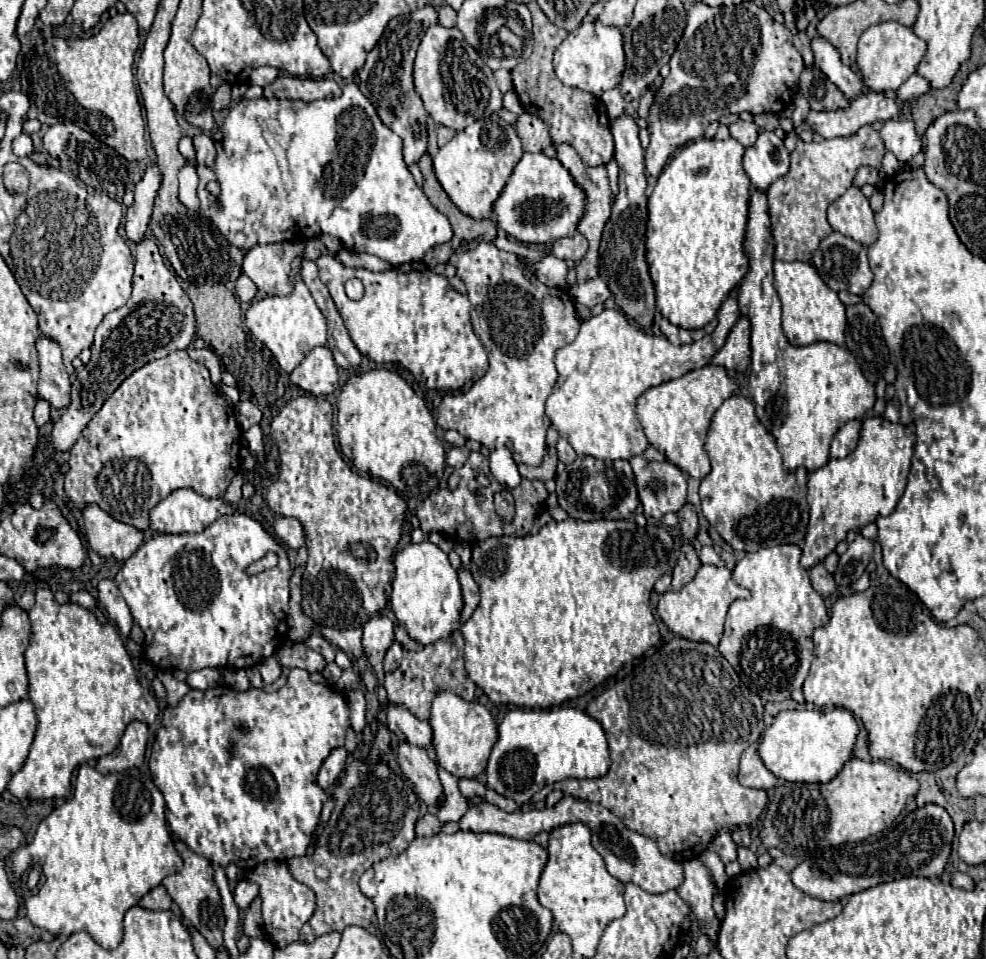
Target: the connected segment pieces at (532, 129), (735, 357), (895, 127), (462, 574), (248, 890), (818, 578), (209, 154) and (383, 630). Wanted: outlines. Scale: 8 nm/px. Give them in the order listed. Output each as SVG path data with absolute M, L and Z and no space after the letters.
M521 113L521 115L517 117L517 121L513 123L513 127L515 127L515 131L517 131L517 137L521 139L523 151L539 153L539 151L543 151L547 145L551 145L551 139L549 139L549 133L547 133L545 123L541 123L541 119L535 117L535 115Z
M739 317L735 327L731 329L725 345L721 347L721 351L717 351L717 355L713 357L715 365L723 365L727 371L745 371L749 365L749 357L751 357L751 349L749 349L749 319L747 317Z
M905 119L905 127L901 127L901 121L887 121L881 129L881 139L885 149L889 149L901 163L911 161L921 151L921 141L911 119Z
M463 567L459 569L459 583L461 583L461 591L463 591L463 601L465 601L463 611L461 611L461 623L465 623L479 605L479 587L473 581L471 573Z
M241 879L233 891L233 899L239 909L247 909L257 895L259 895L259 887L249 879Z
M817 563L809 569L809 577L811 577L811 585L817 593L821 593L823 597L829 597L835 591L835 581L833 577L827 573L823 563Z
M195 135L193 137L193 145L195 145L195 153L197 153L197 163L213 163L213 155L215 155L215 147L209 135Z
M371 617L369 623L363 627L363 651L367 655L367 661L371 663L371 667L377 671L376 678L383 679L383 657L385 651L393 645L395 637L393 637L393 623L383 617Z

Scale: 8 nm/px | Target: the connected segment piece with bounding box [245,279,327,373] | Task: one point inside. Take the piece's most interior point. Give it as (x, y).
(292, 325)

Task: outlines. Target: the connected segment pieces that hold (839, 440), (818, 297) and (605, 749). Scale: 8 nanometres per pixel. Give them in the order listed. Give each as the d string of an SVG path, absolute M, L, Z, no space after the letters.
M855 419L855 421L847 421L847 423L837 431L837 435L833 437L833 443L831 443L831 459L845 457L845 455L849 455L849 453L857 447L859 427L861 427L861 421Z
M775 261L775 289L783 303L783 333L791 345L811 345L817 341L845 343L845 307L811 263Z
M575 707L559 709L513 709L499 723L499 741L493 745L487 765L487 785L499 795L513 799L519 807L527 805L531 797L545 785L565 779L599 779L605 777L611 767L607 735L597 719Z

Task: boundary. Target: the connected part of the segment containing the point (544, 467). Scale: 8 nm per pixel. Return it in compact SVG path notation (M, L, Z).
M551 447L547 451L547 455L543 457L543 463L537 465L537 467L531 467L531 465L519 465L519 473L521 477L525 479L539 479L539 481L547 481L547 479L553 479L555 477L555 465L557 465L557 449Z

